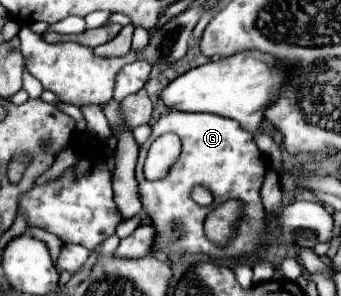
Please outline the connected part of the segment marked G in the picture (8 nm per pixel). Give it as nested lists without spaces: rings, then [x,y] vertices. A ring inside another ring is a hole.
[[[172,111],[160,117],[158,123],[152,127],[152,135],[140,147],[140,157],[136,165],[140,199],[158,231],[158,241],[156,241],[154,251],[158,255],[168,257],[170,261],[176,261],[184,253],[204,253],[212,259],[242,257],[248,253],[256,253],[256,249],[262,243],[260,235],[266,229],[264,207],[260,201],[260,187],[262,187],[262,179],[266,173],[266,165],[268,165],[268,159],[258,151],[252,135],[240,129],[240,125],[232,119],[224,119],[220,115],[210,115],[210,113],[206,115],[206,113],[178,113],[178,111]],[[170,131],[182,139],[180,157],[184,157],[184,163],[178,157],[176,159],[178,163],[170,167],[166,177],[162,177],[160,181],[148,181],[142,173],[146,151],[156,137],[170,133]],[[196,185],[204,185],[206,189],[210,189],[210,193],[214,195],[212,205],[202,207],[192,199],[190,193]],[[230,199],[242,201],[244,209],[238,221],[238,231],[234,233],[232,241],[228,241],[226,247],[218,247],[206,237],[204,219],[212,209],[216,209],[218,205]],[[168,217],[172,217],[172,221],[168,221]]]

